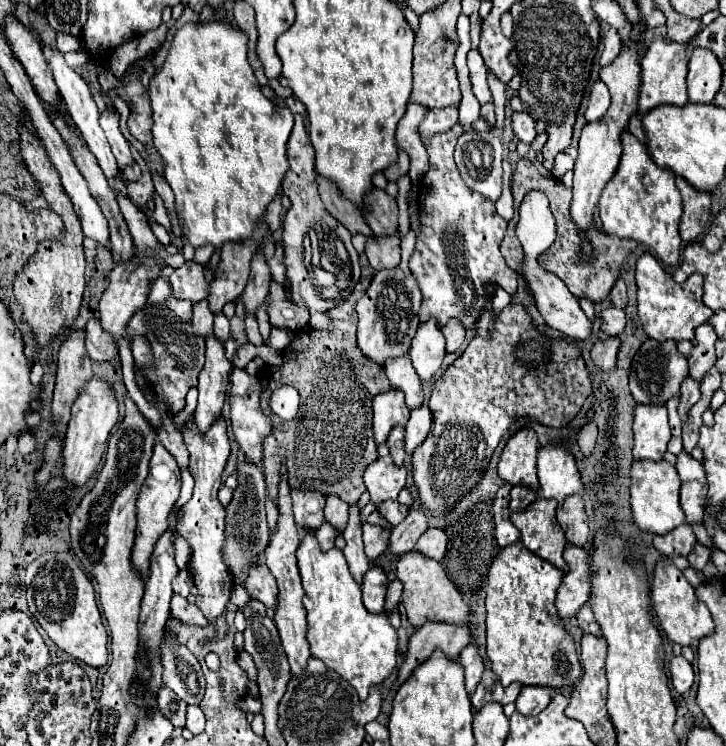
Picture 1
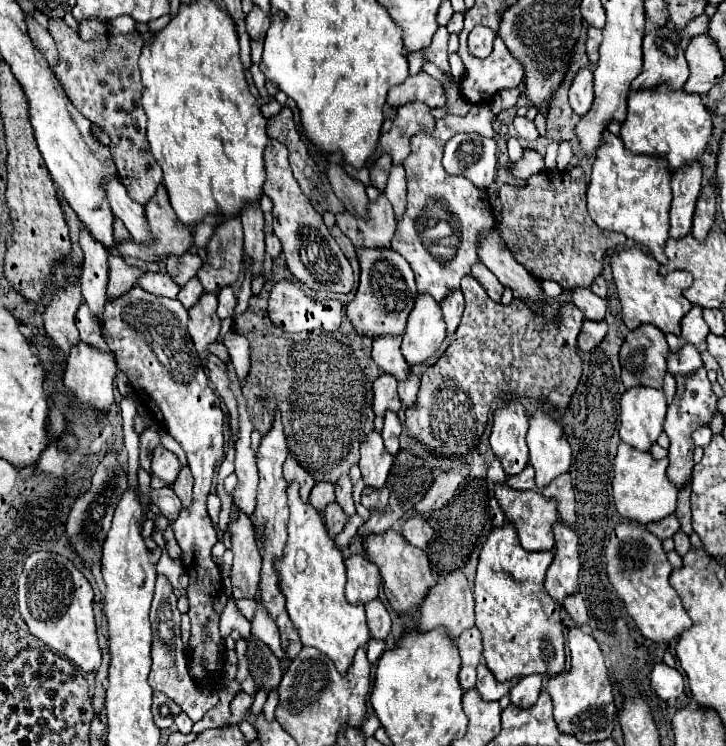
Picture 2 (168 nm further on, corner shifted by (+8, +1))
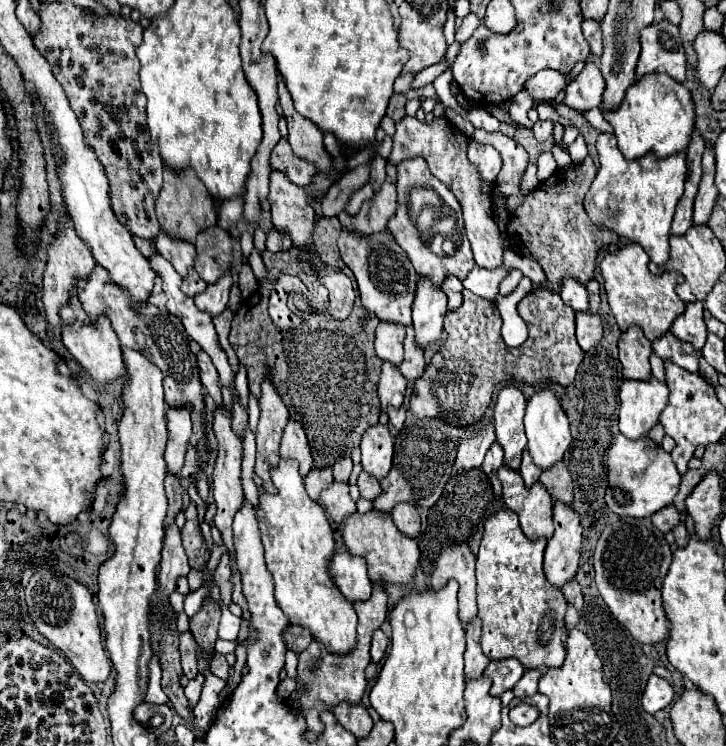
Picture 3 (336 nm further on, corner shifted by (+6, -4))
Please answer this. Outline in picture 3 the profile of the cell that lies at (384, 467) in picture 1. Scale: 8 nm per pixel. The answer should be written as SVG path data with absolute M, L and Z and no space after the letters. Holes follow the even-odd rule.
M371 426L363 434L361 440L361 464L363 470L377 480L383 480L391 470L393 460L393 436L389 434L387 426Z

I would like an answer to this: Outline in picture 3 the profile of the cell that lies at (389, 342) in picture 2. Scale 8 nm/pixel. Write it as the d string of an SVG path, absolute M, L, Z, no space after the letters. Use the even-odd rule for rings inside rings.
M381 322L377 326L377 336L375 336L377 356L399 368L403 362L403 340L405 340L405 328Z

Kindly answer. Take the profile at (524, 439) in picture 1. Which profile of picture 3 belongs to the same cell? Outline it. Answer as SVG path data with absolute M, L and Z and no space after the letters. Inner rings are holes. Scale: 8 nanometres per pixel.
M505 386L495 404L495 436L505 450L505 464L511 470L519 470L521 454L527 448L527 436L523 430L525 396L515 386Z

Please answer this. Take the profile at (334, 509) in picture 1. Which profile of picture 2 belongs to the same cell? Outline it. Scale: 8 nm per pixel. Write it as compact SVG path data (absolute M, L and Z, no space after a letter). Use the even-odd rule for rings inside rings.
M315 483L313 489L311 489L311 495L309 495L309 503L317 509L317 511L323 511L327 507L327 503L331 503L335 499L335 491L333 491L333 483Z

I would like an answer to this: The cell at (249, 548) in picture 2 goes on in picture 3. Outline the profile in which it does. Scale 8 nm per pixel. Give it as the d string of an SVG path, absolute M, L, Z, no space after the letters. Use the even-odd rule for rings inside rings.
M217 408L215 412L215 420L213 420L213 430L215 430L215 436L219 440L219 448L217 448L217 464L215 464L215 470L213 470L213 476L211 476L211 484L213 484L213 498L215 498L215 504L217 504L217 514L215 514L215 526L219 528L221 536L223 536L223 544L225 548L231 552L231 554L237 554L235 552L235 546L233 546L233 516L235 512L239 510L239 506L243 504L245 496L243 496L243 488L241 488L241 440L233 434L231 430L231 416L227 414L225 408Z

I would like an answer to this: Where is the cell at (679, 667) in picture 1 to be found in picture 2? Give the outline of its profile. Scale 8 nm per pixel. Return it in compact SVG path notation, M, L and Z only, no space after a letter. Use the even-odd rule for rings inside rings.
M657 663L651 671L651 687L663 701L669 701L669 699L677 699L683 693L685 683L677 669L667 667L665 663Z

